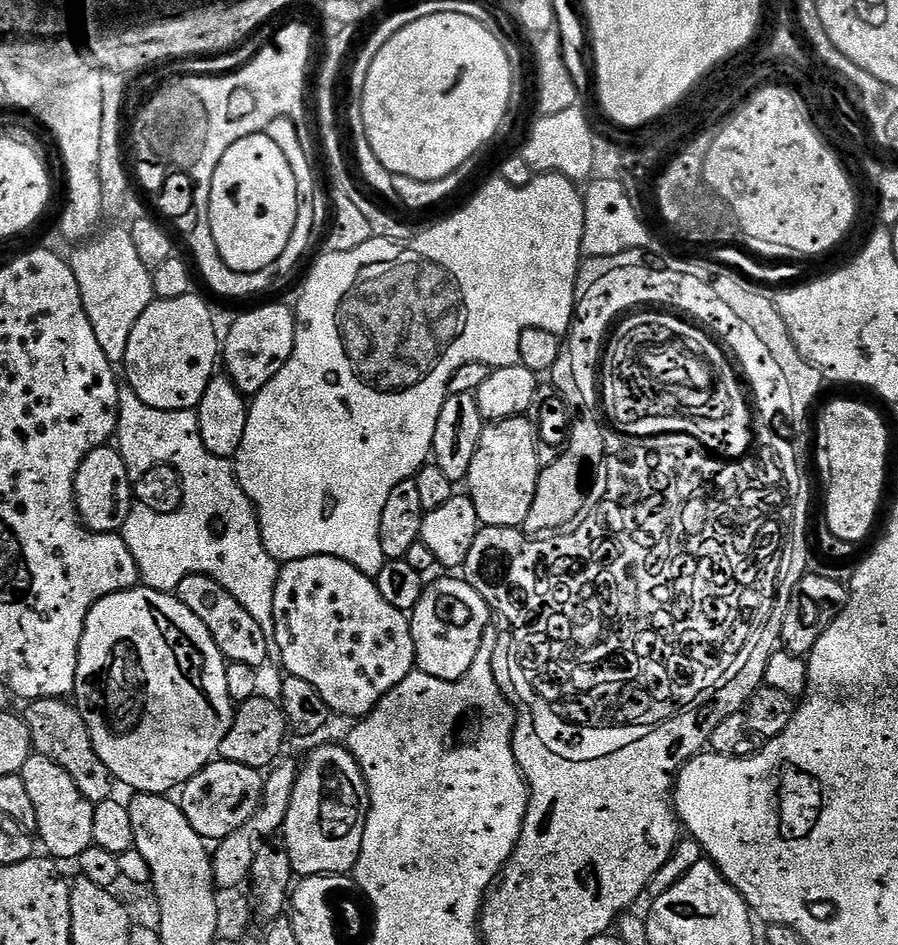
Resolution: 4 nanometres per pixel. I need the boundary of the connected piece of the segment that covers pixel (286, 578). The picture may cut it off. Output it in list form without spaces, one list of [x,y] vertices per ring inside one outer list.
[[[333,556],[298,558],[281,567],[274,590],[274,630],[270,636],[280,651],[278,660],[284,663],[283,671],[316,687],[333,713],[356,716],[352,718],[367,716],[391,688],[416,668],[409,617],[382,598],[375,579],[369,573]]]

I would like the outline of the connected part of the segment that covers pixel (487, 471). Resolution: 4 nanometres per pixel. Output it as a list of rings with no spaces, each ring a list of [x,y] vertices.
[[[527,415],[511,416],[508,420],[489,423],[478,442],[478,450],[474,450],[466,492],[472,497],[483,527],[520,528],[528,523],[542,467],[542,459],[536,453],[538,428],[528,419]]]

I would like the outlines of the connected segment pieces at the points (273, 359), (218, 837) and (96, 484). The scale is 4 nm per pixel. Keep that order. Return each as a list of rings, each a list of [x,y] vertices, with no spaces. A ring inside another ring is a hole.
[[[264,304],[244,312],[228,328],[228,337],[222,340],[222,368],[234,386],[245,397],[251,398],[286,366],[294,350],[296,313],[284,304]]]
[[[217,758],[183,784],[178,792],[178,803],[198,835],[205,841],[219,842],[253,819],[261,805],[264,781],[259,768]]]
[[[115,447],[96,448],[90,454],[86,454],[74,478],[74,494],[76,510],[90,531],[119,533],[123,529],[134,506],[132,484],[134,477],[126,470],[126,462]]]

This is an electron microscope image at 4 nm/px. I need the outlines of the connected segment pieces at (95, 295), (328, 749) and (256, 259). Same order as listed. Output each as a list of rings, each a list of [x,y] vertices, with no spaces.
[[[127,227],[108,228],[102,232],[81,243],[77,252],[70,256],[70,263],[74,278],[78,278],[86,318],[90,318],[90,326],[94,326],[94,334],[98,337],[98,346],[102,346],[113,366],[120,366],[126,358],[126,346],[130,346],[130,334],[138,318],[152,305],[152,273],[142,266],[142,258],[138,258],[134,238]]]
[[[343,743],[324,744],[321,748],[314,749],[309,754],[308,761],[302,764],[298,771],[289,812],[282,827],[282,839],[289,852],[293,873],[301,877],[351,873],[360,853],[367,817],[368,783],[364,780],[360,763],[353,758]]]
[[[255,132],[253,136],[234,142],[234,146],[222,154],[222,162],[218,162],[218,170],[214,170],[212,189],[206,203],[208,225],[226,266],[241,274],[262,274],[284,255],[286,242],[290,242],[290,234],[294,234],[294,222],[298,218],[298,186],[294,182],[294,170],[290,170],[286,154],[282,154],[280,147],[268,135]]]

